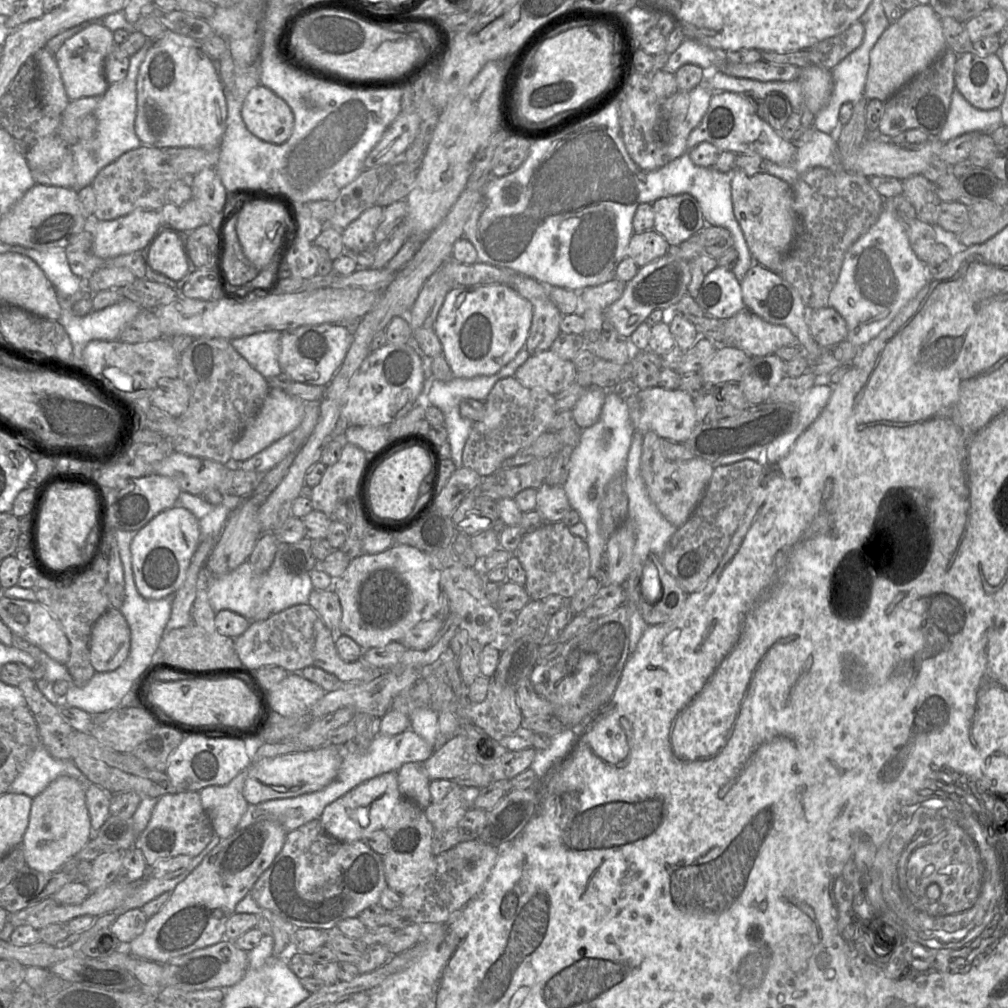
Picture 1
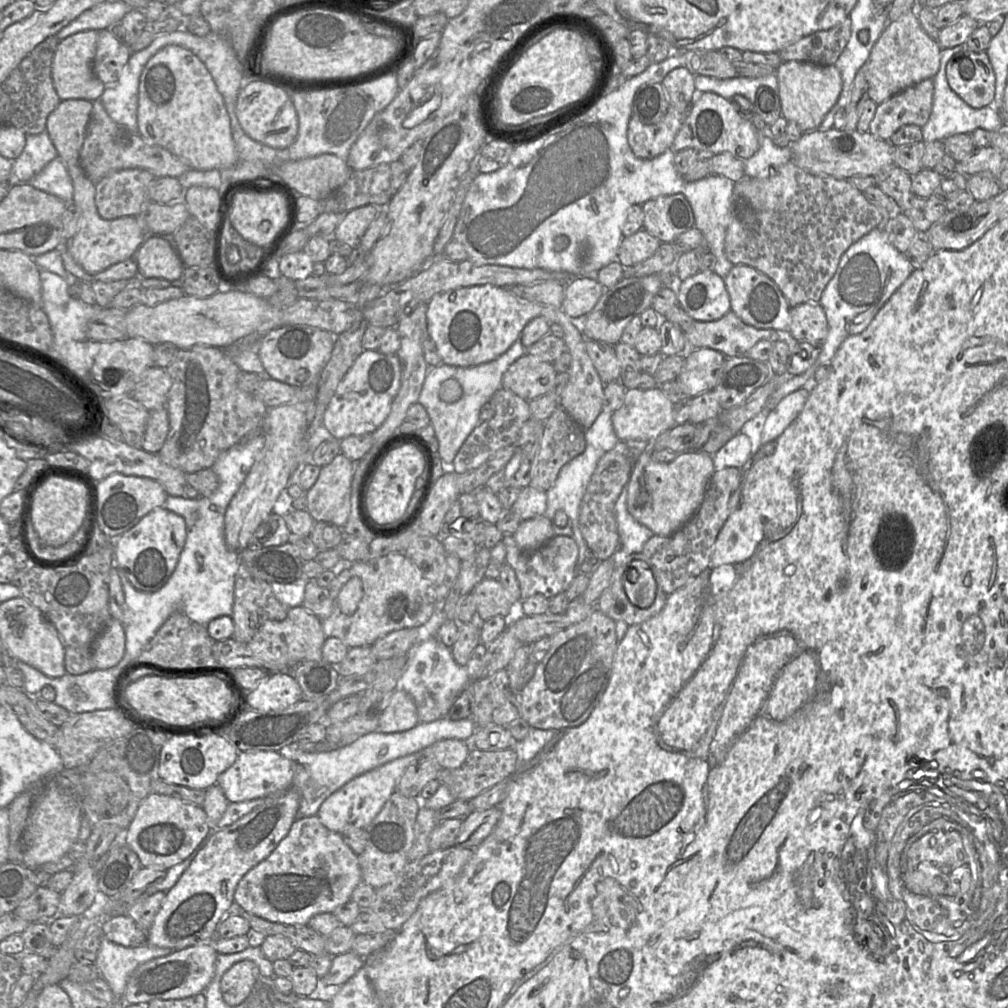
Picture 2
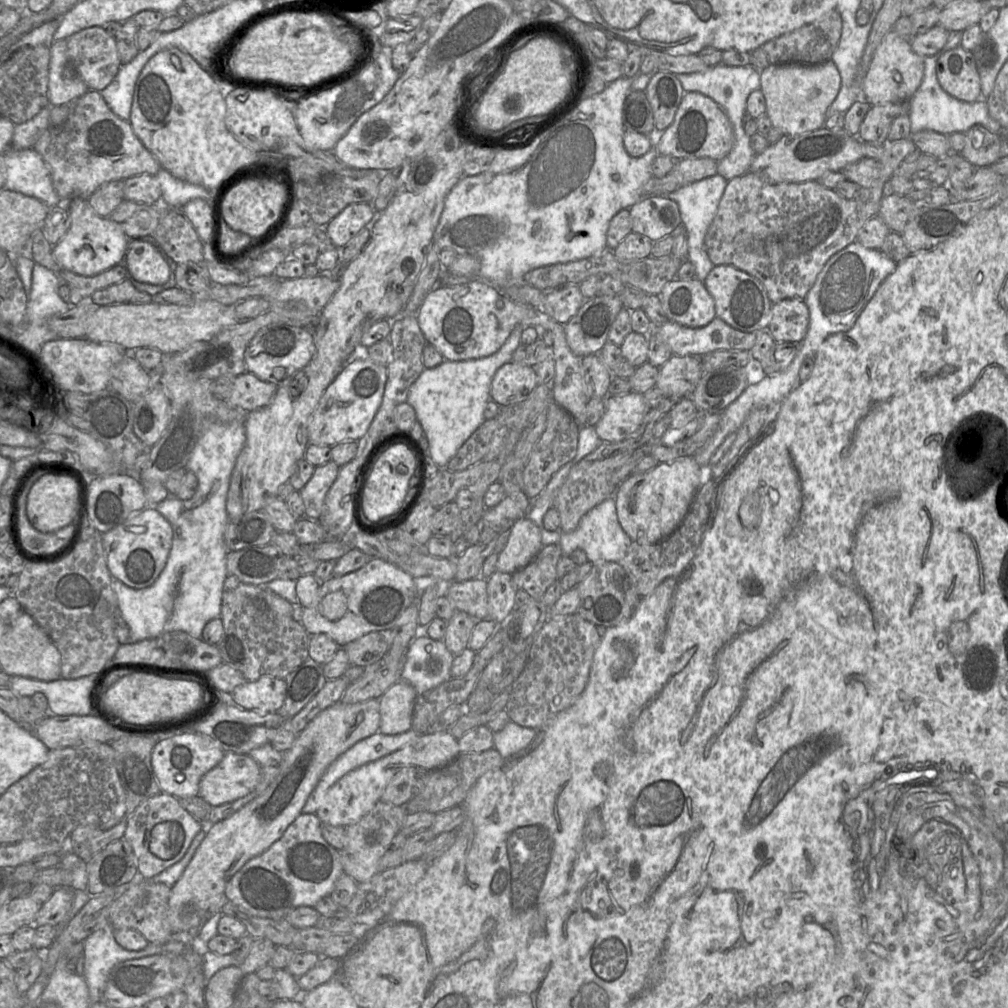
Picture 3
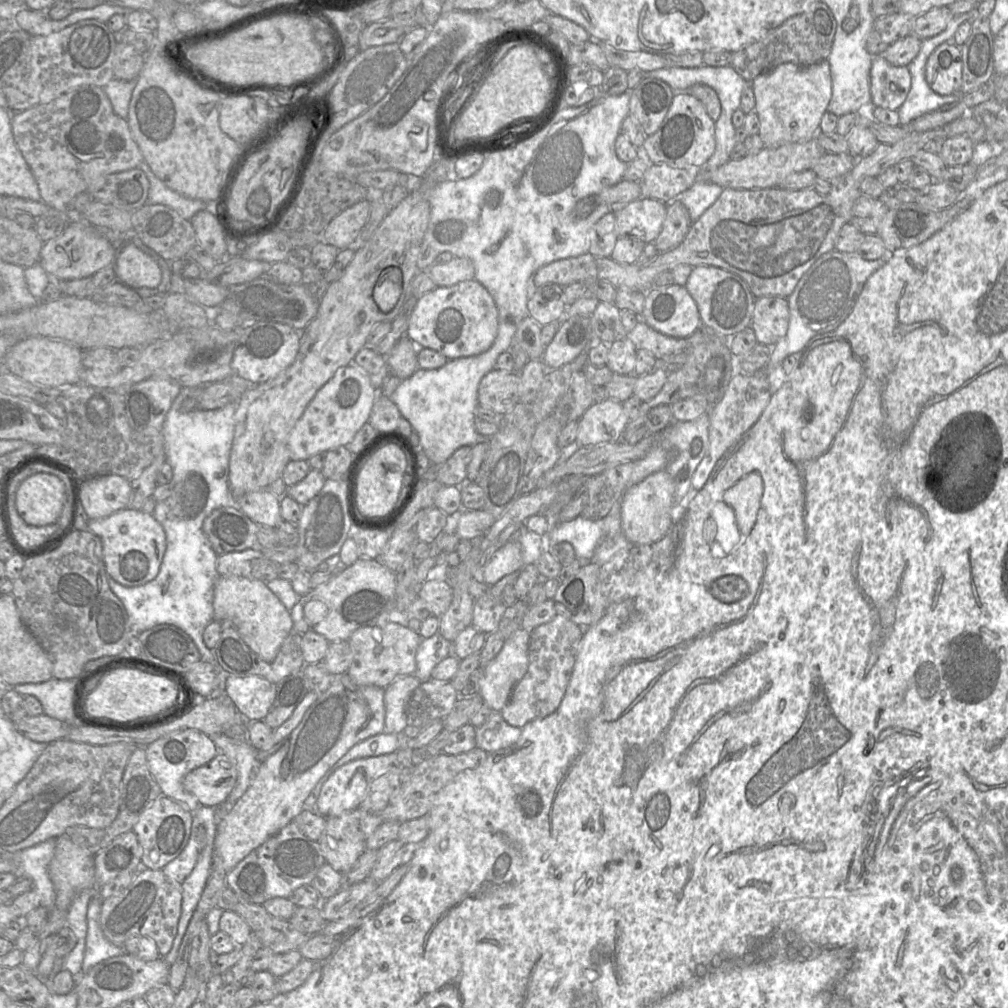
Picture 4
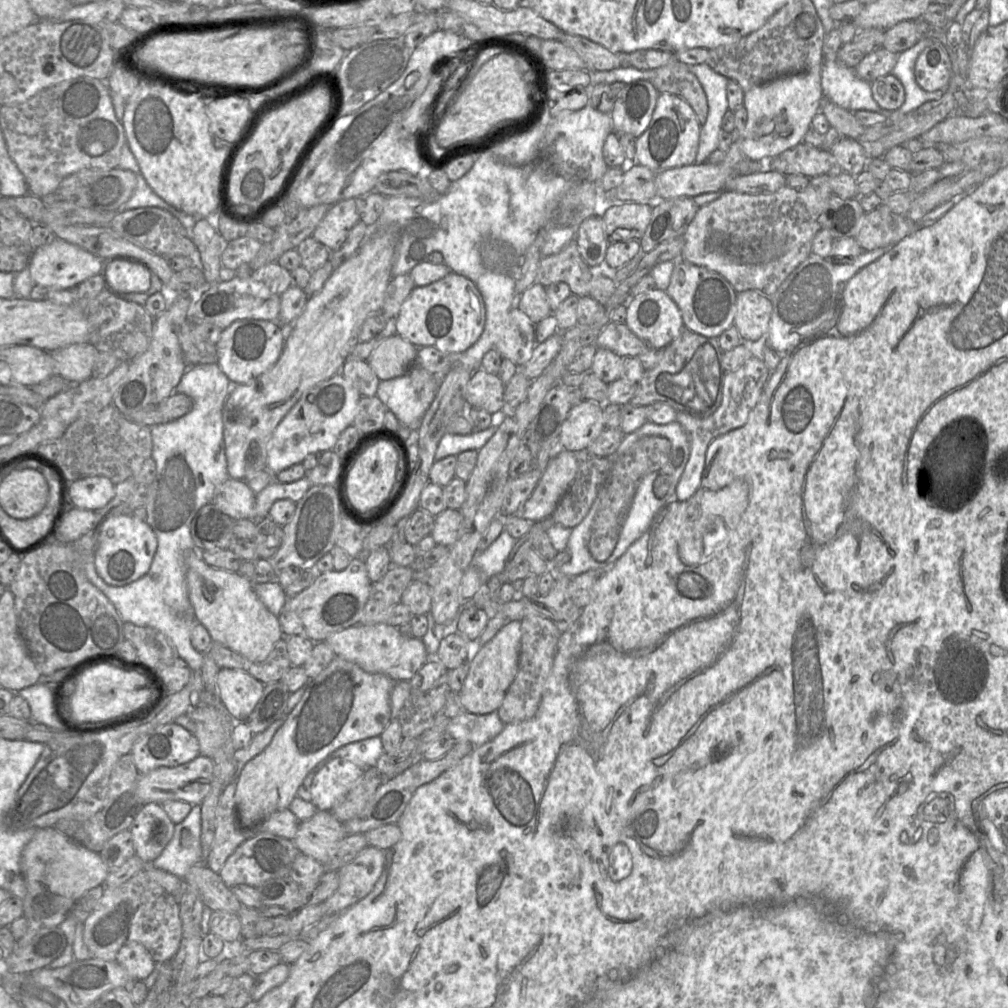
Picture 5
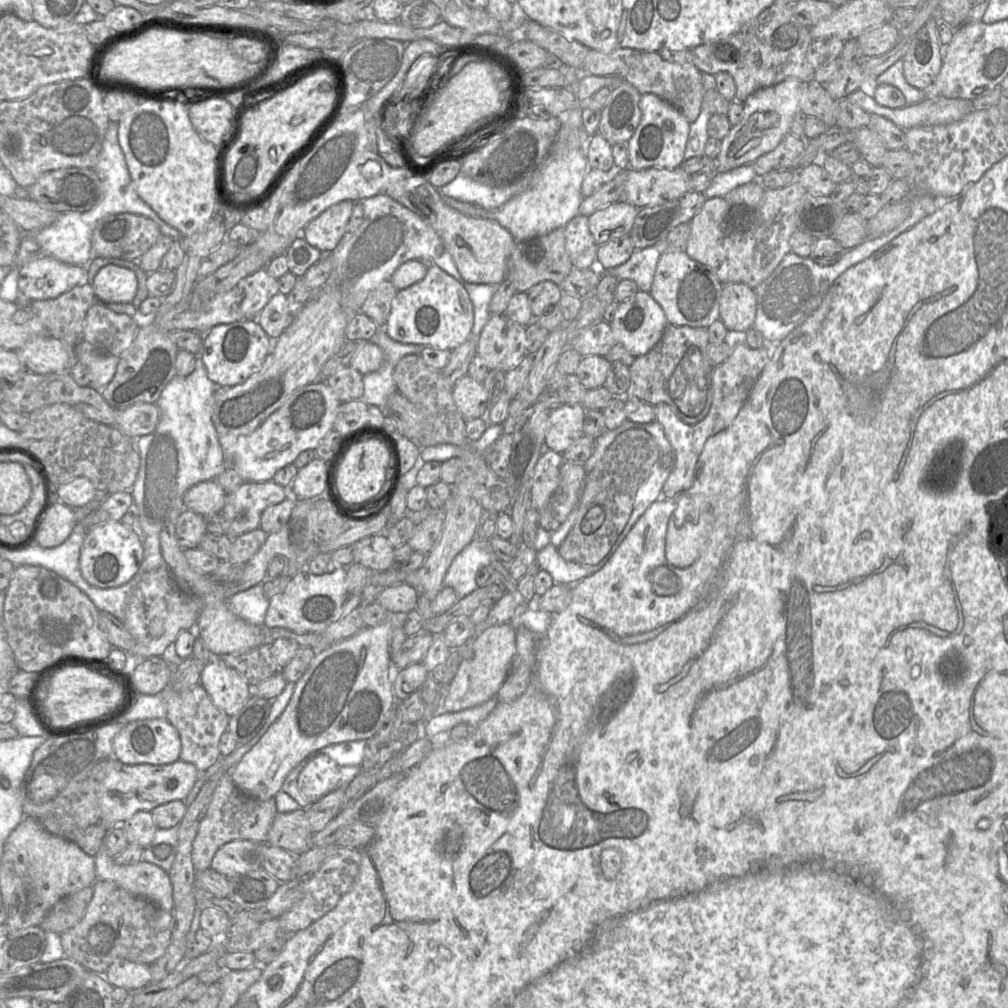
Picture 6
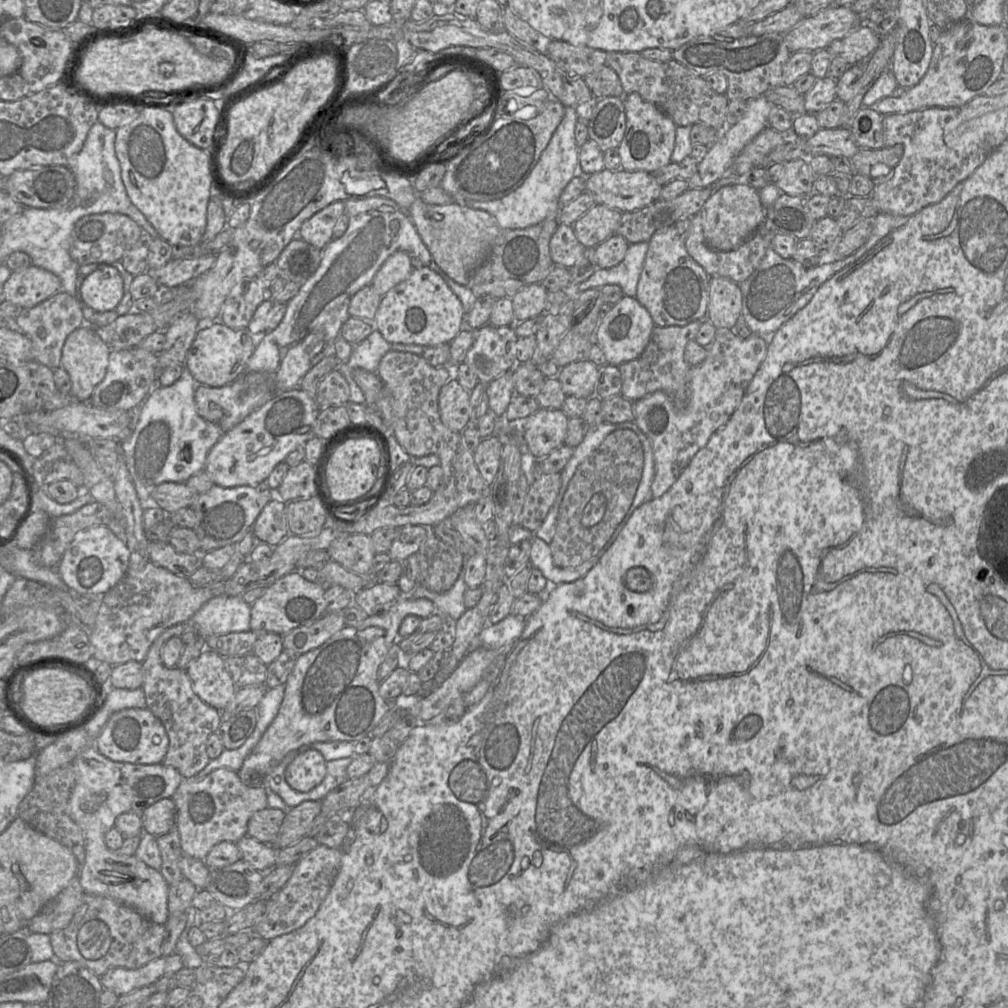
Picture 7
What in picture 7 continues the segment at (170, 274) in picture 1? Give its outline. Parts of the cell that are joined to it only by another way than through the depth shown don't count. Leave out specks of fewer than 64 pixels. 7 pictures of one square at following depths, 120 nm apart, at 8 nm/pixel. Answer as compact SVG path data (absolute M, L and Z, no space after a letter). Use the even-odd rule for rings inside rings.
M102 264L84 279L75 296L82 308L99 313L112 311L124 296L122 276L111 264Z

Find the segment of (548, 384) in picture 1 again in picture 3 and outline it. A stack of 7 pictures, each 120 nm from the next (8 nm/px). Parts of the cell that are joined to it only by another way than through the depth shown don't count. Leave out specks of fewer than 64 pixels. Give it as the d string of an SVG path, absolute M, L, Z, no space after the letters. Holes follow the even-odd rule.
M509 362L500 367L491 382L490 397L500 407L516 405L539 386L532 367Z

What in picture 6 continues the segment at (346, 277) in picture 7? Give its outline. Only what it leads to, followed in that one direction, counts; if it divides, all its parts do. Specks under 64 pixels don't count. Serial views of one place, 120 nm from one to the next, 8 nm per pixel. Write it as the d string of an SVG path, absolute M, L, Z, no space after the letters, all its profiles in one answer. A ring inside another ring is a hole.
M385 193L361 201L364 218L354 233L346 233L333 250L333 270L325 285L339 285L342 291L342 305L349 316L359 313L371 291L382 282L390 280L394 272L409 260L432 259L467 290L474 309L474 323L470 338L477 344L481 331L491 317L490 301L498 285L474 284L460 275L451 254L446 249L437 232L413 211L403 206Z

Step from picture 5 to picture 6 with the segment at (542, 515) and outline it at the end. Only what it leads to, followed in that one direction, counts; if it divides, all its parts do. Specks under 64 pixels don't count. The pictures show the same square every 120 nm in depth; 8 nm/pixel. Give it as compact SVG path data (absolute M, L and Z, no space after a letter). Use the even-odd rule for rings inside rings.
M547 451L542 453L536 463L532 478L531 507L539 512L560 482L560 466L564 462L562 454Z

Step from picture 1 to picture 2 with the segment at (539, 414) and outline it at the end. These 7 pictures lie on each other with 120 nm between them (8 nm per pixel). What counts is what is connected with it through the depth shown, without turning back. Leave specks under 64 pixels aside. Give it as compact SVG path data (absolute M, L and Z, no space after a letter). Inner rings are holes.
M503 387L493 395L490 402L494 416L476 426L457 452L452 463L457 474L478 468L498 450L510 446L517 439L521 427L531 419L529 401Z

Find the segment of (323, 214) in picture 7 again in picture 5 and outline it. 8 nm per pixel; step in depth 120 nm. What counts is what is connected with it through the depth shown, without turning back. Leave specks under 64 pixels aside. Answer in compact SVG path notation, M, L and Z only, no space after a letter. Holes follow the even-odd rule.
M354 197L333 204L312 234L312 237L330 251L338 250L349 232L361 219L364 197Z

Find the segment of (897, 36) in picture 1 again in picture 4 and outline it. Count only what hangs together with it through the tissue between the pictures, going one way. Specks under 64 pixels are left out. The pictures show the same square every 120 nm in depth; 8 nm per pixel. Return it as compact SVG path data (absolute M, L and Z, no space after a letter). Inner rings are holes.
M880 54L873 55L870 70L871 106L897 110L904 103L911 87L907 66L890 64Z

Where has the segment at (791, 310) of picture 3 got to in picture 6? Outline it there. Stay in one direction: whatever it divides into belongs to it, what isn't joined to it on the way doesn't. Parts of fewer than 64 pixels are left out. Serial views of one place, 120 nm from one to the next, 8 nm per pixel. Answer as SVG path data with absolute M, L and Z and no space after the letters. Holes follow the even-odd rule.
M743 283L723 284L720 298L720 320L728 331L746 332L754 327L756 294Z

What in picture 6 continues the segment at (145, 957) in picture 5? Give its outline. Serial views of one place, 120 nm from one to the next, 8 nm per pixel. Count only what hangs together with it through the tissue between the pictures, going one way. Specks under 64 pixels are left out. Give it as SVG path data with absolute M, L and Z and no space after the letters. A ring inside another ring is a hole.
M118 959L110 965L104 977L113 987L139 991L151 982L150 965Z

